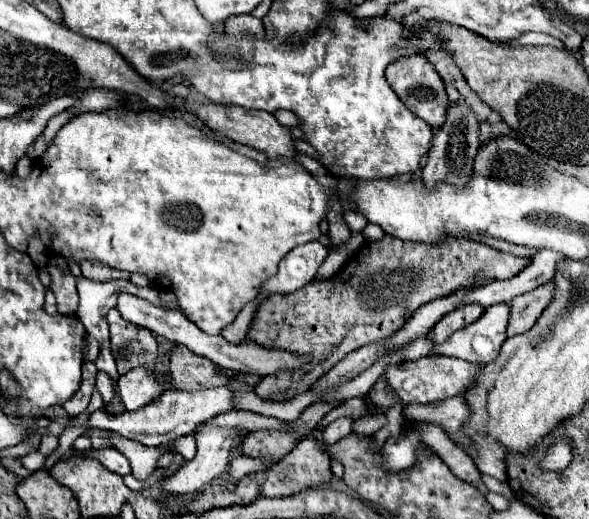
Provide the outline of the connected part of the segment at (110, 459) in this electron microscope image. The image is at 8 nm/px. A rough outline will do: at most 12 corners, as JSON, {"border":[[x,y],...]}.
{"border":[[114,448],[92,450],[86,456],[100,460],[120,476],[132,474],[128,458]]}

